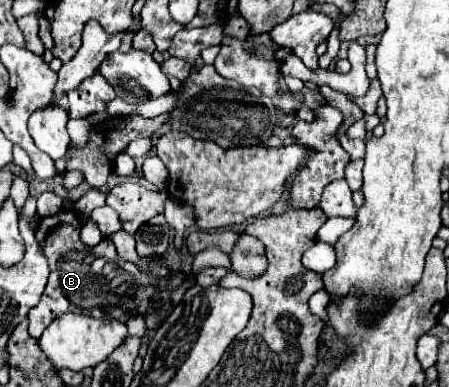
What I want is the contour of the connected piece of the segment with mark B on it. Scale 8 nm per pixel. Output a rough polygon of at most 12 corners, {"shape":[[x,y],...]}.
{"shape":[[66,209],[38,221],[50,279],[28,313],[40,339],[62,313],[94,319],[144,315],[170,275],[120,259],[108,239],[80,241]]}

